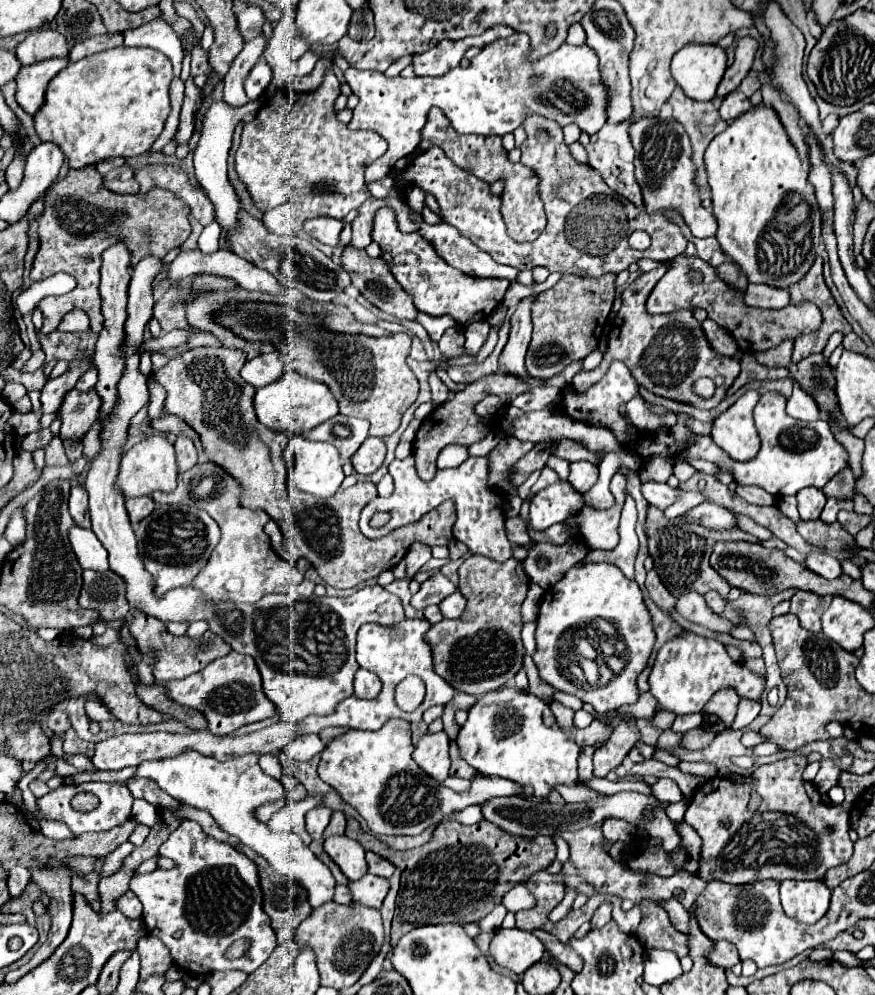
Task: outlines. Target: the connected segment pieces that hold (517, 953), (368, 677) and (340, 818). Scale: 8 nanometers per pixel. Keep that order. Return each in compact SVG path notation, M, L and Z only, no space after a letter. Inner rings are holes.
M500 928L490 942L490 956L496 964L520 976L532 964L542 960L544 944L538 942L532 932L520 928Z
M360 668L356 672L356 680L354 680L354 696L356 698L366 698L366 700L372 700L380 694L382 690L382 682L376 674Z
M334 812L330 824L328 824L326 832L324 832L324 838L334 836L334 834L340 834L342 836L344 830L346 830L346 816L344 816L344 812Z

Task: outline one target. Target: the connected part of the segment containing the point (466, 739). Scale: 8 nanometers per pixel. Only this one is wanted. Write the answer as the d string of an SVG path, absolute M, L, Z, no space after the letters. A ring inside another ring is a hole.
M502 688L486 694L468 710L468 720L456 738L462 758L484 776L500 776L522 786L530 786L538 800L548 800L556 786L576 786L580 746L566 738L558 728L550 706L538 696L512 690L508 694L508 704L504 704ZM510 722L514 726L506 732Z

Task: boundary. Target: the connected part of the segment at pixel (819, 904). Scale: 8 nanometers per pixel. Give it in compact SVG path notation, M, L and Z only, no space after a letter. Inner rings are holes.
M784 880L780 900L784 912L804 924L818 922L830 906L832 890L822 880Z

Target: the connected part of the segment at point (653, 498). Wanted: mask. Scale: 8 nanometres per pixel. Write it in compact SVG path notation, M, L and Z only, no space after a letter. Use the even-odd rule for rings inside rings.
M646 482L646 484L642 484L642 494L644 494L644 498L646 498L652 506L656 506L656 508L660 508L660 510L666 510L668 506L672 506L680 492L682 492L680 488L672 488L672 486L668 486L668 484L658 484L658 482Z

